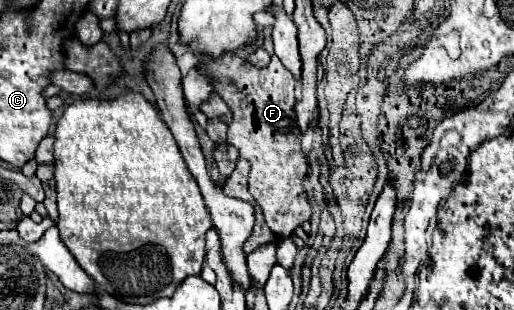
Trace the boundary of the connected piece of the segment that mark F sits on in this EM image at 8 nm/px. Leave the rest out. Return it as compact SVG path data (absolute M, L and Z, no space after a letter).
M225 53L217 61L203 59L199 69L219 79L217 91L233 111L227 143L235 145L241 157L251 163L249 193L257 205L261 205L271 231L281 239L291 237L299 225L311 219L311 205L303 187L303 179L309 171L309 159L301 151L301 131L299 125L295 125L297 101L293 95L295 81L291 79L291 73L275 55L267 67L259 69L233 53Z

